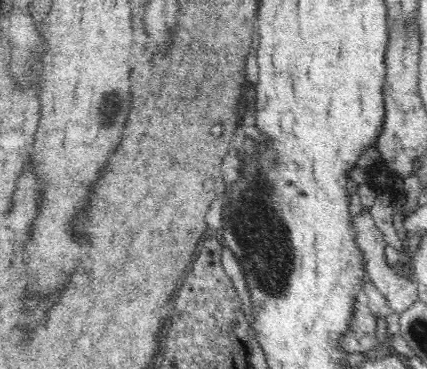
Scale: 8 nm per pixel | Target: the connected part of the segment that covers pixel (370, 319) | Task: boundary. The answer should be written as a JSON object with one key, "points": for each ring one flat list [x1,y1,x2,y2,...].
{"points":[[365,300,354,302,353,322,343,333,345,351,352,353,367,352,380,347,376,339,376,316,370,311]]}

